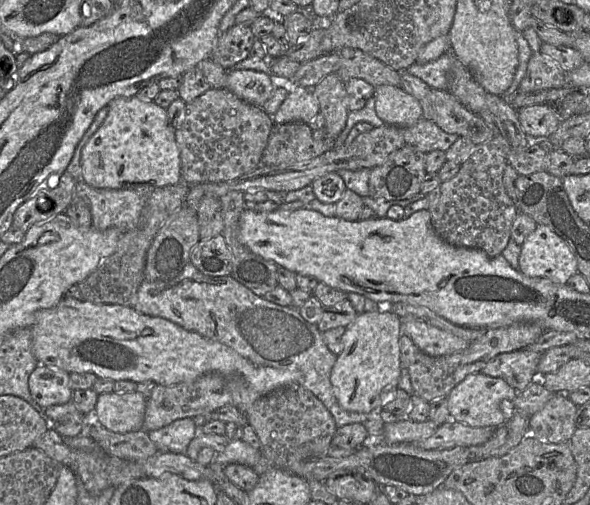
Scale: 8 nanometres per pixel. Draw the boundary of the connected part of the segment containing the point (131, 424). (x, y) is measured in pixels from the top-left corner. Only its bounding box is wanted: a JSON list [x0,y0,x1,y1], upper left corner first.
[94,392,147,433]

